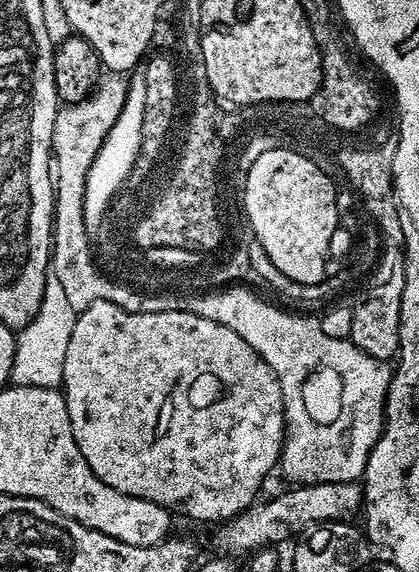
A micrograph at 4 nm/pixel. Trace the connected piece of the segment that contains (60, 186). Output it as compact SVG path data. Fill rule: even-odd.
M110 78L114 80L99 79L95 89L90 95L82 100L77 100L75 104L66 104L59 107L56 114L56 122L52 126L52 179L54 181L54 222L52 225L52 251L50 253L50 266L52 274L62 283L68 302L72 310L82 312L92 302L112 302L129 312L176 312L179 306L173 298L145 297L127 292L125 288L117 288L117 285L110 284L110 280L102 280L102 272L93 261L93 252L86 247L86 237L84 231L84 200L85 182L88 172L95 162L96 156L100 153L100 148L104 145L104 140L108 138L112 126L116 125L116 120L120 117L120 112L124 110L124 102L127 91L127 81L122 78Z

